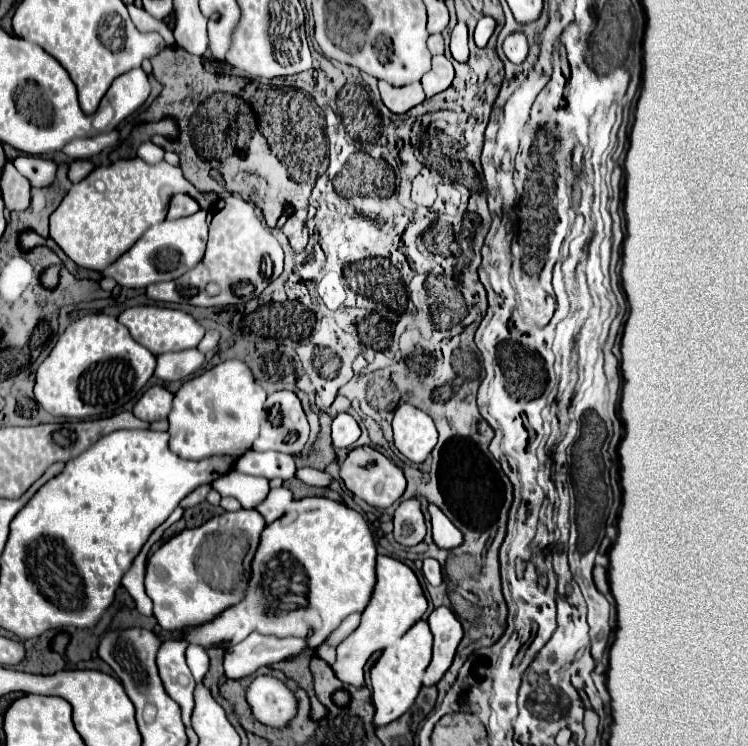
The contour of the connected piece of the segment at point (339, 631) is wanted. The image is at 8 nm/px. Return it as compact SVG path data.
M351 614L351 616L347 616L327 638L325 638L325 644L329 644L329 646L333 646L333 648L337 648L351 632L355 632L357 630L357 626L359 626L359 620L361 620L361 614Z

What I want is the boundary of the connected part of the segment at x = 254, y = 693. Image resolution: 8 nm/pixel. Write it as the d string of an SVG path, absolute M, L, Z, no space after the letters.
M257 676L245 692L253 718L269 728L283 730L297 716L297 696L275 676Z

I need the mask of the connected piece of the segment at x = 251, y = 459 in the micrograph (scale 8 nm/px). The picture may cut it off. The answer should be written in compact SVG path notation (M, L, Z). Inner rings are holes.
M247 452L241 460L237 460L235 470L265 476L265 478L283 478L289 480L295 476L295 462L293 456L281 452Z

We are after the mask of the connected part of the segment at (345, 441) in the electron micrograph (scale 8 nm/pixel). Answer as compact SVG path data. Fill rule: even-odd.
M337 414L333 420L333 446L351 448L353 442L361 436L361 428L349 414Z

